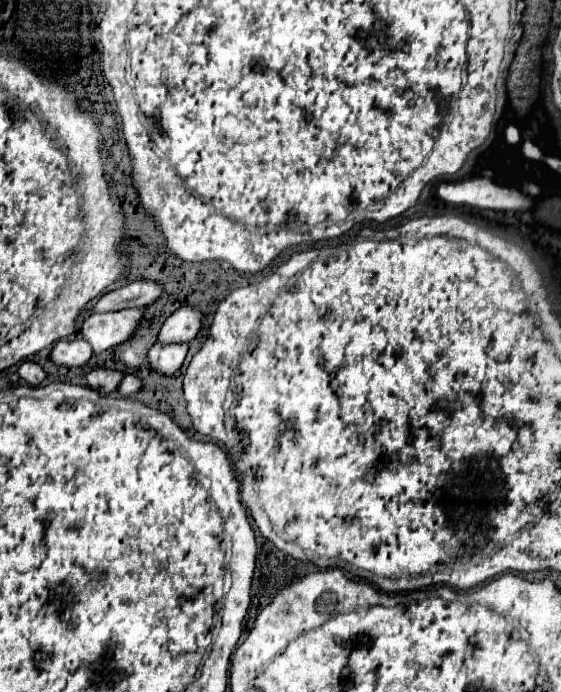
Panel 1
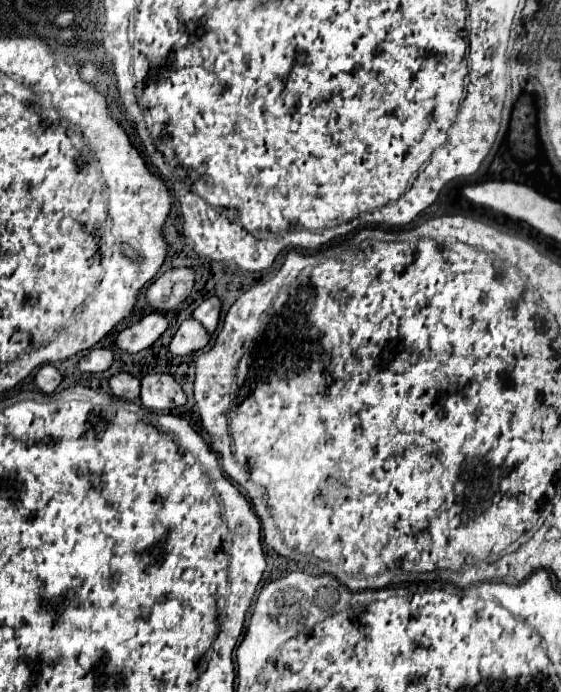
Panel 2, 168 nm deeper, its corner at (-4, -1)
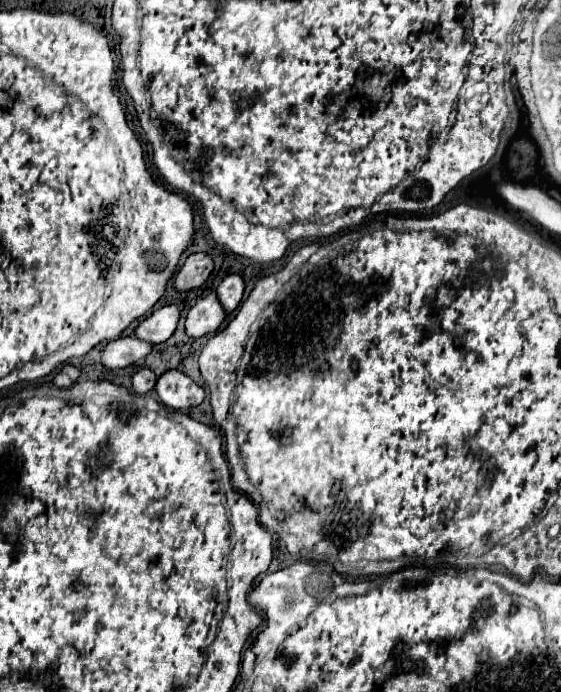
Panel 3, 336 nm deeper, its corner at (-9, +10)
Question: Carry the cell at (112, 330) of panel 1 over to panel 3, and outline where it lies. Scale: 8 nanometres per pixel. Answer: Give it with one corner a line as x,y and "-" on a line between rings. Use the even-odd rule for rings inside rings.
166,304
158,310
154,310
148,318
144,318
136,330
134,336
140,340
146,340
150,344
160,344
164,340
168,340
172,336
172,332
176,330
180,318
180,310
176,304

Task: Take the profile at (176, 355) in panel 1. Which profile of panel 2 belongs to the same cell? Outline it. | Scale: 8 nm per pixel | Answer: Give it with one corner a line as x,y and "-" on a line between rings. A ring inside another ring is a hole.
187,319
177,329
169,345
169,351
171,355
187,355
187,353
193,353
195,349
203,349
209,343
209,339
211,335
201,323
197,323
195,319

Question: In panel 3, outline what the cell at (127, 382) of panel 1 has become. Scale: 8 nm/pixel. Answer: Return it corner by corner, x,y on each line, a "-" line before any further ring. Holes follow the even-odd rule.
166,370
154,386
162,404
172,410
190,410
204,400
204,390
180,370

